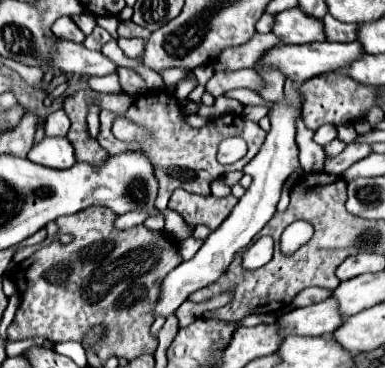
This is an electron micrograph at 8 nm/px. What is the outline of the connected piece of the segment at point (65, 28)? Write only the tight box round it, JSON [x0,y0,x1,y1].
[51,17,85,43]

